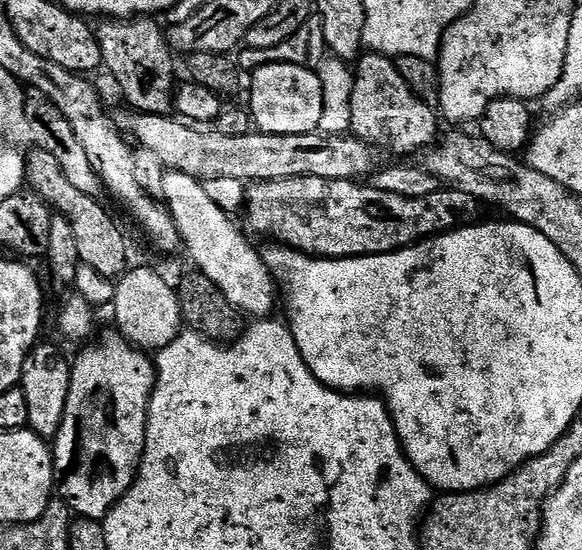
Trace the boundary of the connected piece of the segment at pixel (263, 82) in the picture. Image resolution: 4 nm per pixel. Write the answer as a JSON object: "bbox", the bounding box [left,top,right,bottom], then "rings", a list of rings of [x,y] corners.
{"bbox":[250,64,322,134],"rings":[[[267,64],[251,73],[252,104],[250,115],[252,123],[266,134],[306,134],[315,132],[322,122],[322,82],[313,69],[293,64]]]}

